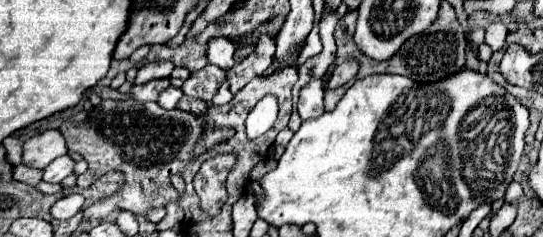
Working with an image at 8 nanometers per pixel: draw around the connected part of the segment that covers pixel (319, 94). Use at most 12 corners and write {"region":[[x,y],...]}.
{"region":[[312,78],[300,90],[300,118],[324,114],[324,82]]}

